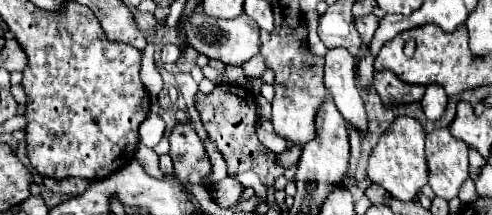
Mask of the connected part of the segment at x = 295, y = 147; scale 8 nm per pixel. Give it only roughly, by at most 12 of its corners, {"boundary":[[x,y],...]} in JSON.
{"boundary":[[292,144],[290,152],[282,152],[278,162],[288,168],[300,160],[302,146]]}

